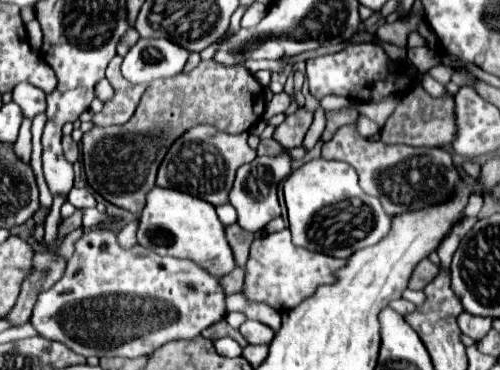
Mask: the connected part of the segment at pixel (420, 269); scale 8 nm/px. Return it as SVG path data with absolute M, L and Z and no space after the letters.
M426 258L426 260L422 260L422 262L414 268L408 288L410 288L410 290L424 290L426 284L430 284L436 276L438 276L438 268Z

